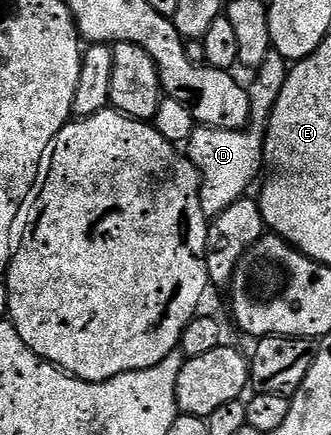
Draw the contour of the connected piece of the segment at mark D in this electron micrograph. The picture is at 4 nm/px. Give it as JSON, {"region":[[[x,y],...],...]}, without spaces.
{"region":[[[276,49],[265,55],[265,63],[254,70],[255,82],[249,85],[251,95],[251,121],[246,129],[208,129],[197,127],[185,147],[185,156],[194,163],[199,172],[199,194],[201,207],[208,218],[217,216],[225,207],[233,207],[242,197],[248,196],[251,184],[260,176],[264,168],[263,139],[267,135],[267,120],[271,118],[277,95],[285,87],[288,61]]]}

